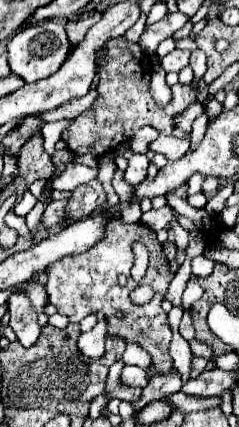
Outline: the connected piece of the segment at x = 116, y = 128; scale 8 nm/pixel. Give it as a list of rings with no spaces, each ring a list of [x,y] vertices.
[[[110,38],[98,52],[96,52],[96,72],[100,74],[98,82],[98,96],[94,104],[76,116],[68,130],[62,132],[62,138],[66,140],[68,148],[74,154],[94,154],[102,156],[108,152],[114,152],[116,146],[124,144],[138,128],[152,126],[160,134],[172,134],[176,128],[174,116],[182,114],[190,104],[198,100],[198,92],[192,84],[176,84],[172,86],[172,100],[168,106],[160,108],[152,100],[150,94],[150,76],[152,76],[152,62],[150,58],[140,50],[138,44],[128,42],[126,38]]]

